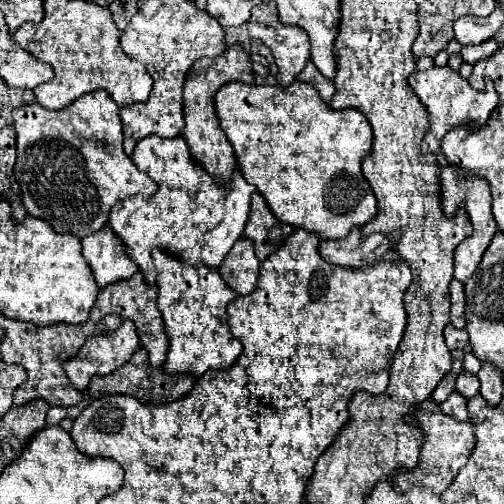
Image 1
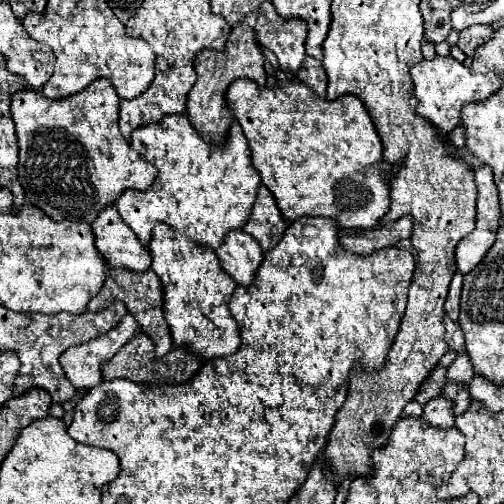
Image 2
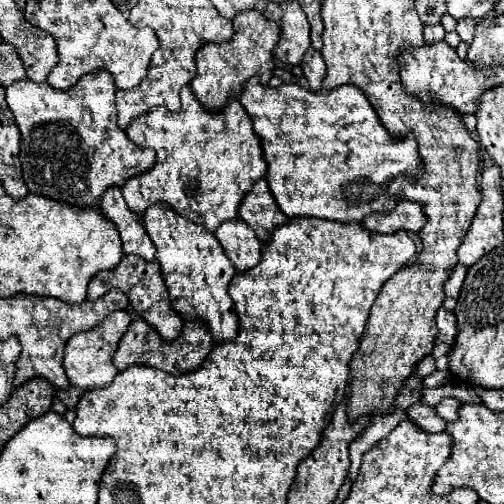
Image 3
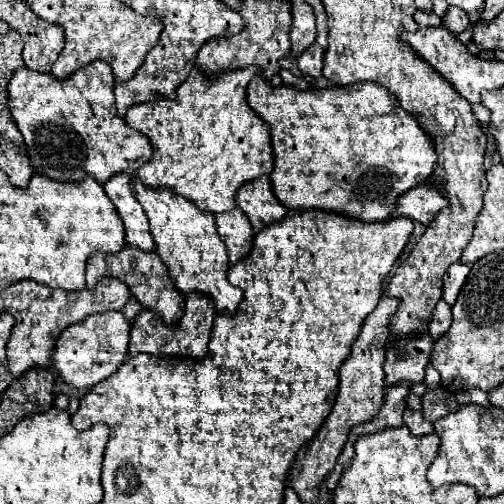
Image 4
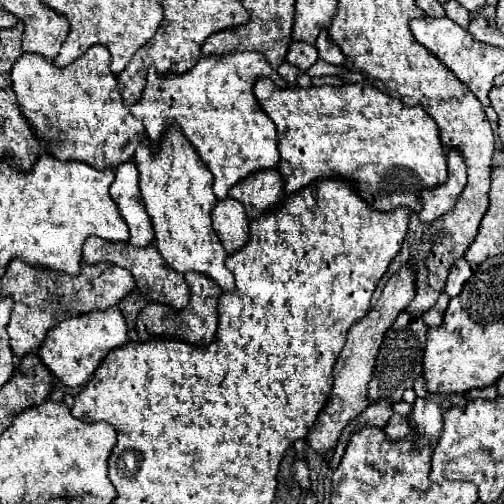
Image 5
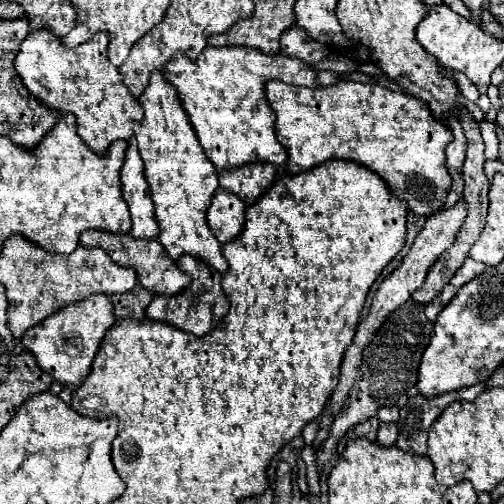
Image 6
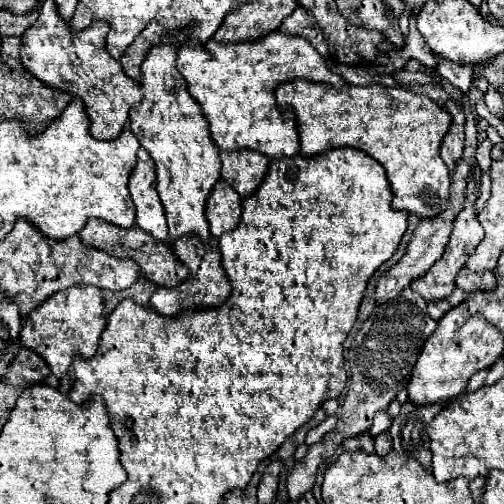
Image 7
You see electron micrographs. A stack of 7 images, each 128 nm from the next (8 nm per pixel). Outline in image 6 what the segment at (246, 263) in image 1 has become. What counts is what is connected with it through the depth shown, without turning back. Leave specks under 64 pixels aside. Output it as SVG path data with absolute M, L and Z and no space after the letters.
M218 188L214 192L206 218L220 244L232 242L242 232L244 210L246 210L246 206L242 204L242 200L236 194L232 194L224 188Z

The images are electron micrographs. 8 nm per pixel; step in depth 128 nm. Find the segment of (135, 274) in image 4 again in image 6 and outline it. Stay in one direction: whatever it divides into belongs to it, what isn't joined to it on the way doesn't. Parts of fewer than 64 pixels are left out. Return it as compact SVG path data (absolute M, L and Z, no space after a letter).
M86 230L80 236L80 244L84 248L102 248L116 264L120 266L132 266L138 274L140 284L154 292L154 294L162 294L162 296L174 296L180 294L184 288L188 288L190 284L190 276L184 274L176 262L164 252L162 244L158 240L136 240L128 234L108 234L108 232L100 232L100 230Z

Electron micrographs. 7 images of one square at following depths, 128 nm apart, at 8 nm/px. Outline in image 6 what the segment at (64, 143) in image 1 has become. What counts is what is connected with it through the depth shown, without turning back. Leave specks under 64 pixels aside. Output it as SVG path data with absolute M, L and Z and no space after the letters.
M40 28L28 34L14 58L14 68L28 92L46 108L60 114L72 114L76 118L78 136L96 154L106 154L116 140L130 140L134 136L132 124L140 122L144 116L138 100L124 86L118 68L108 60L106 48L106 32L98 32L90 42L76 48L64 48L52 32Z

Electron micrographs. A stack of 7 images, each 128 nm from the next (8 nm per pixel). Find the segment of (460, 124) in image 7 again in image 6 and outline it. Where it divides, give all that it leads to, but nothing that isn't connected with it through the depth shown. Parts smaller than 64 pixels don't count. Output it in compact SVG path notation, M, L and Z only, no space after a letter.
M452 116L448 120L448 124L450 124L450 130L454 134L454 140L446 148L446 166L448 166L448 172L452 176L452 188L444 200L444 208L452 208L452 204L456 204L462 198L462 188L464 188L462 164L464 164L464 156L466 156L466 138L464 138L464 132L462 132L458 118Z

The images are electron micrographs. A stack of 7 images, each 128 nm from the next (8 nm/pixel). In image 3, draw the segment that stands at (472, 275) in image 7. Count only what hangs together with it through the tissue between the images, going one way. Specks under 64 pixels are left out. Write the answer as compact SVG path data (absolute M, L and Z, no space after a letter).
M456 264L456 268L452 270L452 274L450 274L450 278L446 280L446 284L444 284L444 292L446 292L446 300L444 300L444 308L446 310L454 310L454 306L456 306L456 300L458 300L458 294L460 294L460 288L462 288L462 282L464 282L464 278L466 278L466 272L468 272L468 268L466 266L462 266L462 264Z

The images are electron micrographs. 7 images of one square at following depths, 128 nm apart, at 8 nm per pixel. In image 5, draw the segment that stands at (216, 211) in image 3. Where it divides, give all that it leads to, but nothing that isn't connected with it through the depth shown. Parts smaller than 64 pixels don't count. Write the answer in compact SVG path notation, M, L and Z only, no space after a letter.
M234 52L234 54L224 54L224 56L202 56L198 60L198 64L182 76L160 78L156 74L156 70L150 68L148 74L146 74L148 82L144 86L142 100L136 102L134 106L130 106L128 110L132 112L132 116L142 120L142 124L146 128L146 136L150 138L154 152L158 150L158 142L162 140L164 132L170 126L180 128L184 138L194 146L200 160L212 172L212 176L214 176L212 190L214 190L216 198L224 200L228 196L228 190L234 184L238 184L240 180L244 180L244 176L248 176L252 172L258 172L258 170L264 170L264 168L274 168L280 160L276 126L264 114L264 110L258 106L258 102L254 98L254 92L252 92L252 86L258 78L272 78L274 82L280 80L278 84L286 86L286 82L278 76L278 72L272 70L270 64L264 60L264 56L258 54L258 52Z

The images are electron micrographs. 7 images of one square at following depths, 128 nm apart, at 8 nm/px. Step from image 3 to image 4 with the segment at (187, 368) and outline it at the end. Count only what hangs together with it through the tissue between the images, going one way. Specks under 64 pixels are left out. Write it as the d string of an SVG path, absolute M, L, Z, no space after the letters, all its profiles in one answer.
M190 294L186 296L186 308L184 316L176 326L166 326L156 312L142 310L136 320L132 322L130 330L130 342L128 342L128 352L134 354L152 354L152 356L194 356L194 358L204 358L208 354L208 340L212 332L212 324L216 318L216 308L214 302L204 296L204 294Z

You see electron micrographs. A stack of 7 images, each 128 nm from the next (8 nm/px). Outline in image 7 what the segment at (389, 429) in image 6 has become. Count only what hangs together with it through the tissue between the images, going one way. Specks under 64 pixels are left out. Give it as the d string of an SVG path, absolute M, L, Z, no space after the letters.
M388 430L380 432L376 436L376 440L374 440L374 446L376 446L376 454L378 456L386 456L392 450L392 436L390 436L390 432Z

